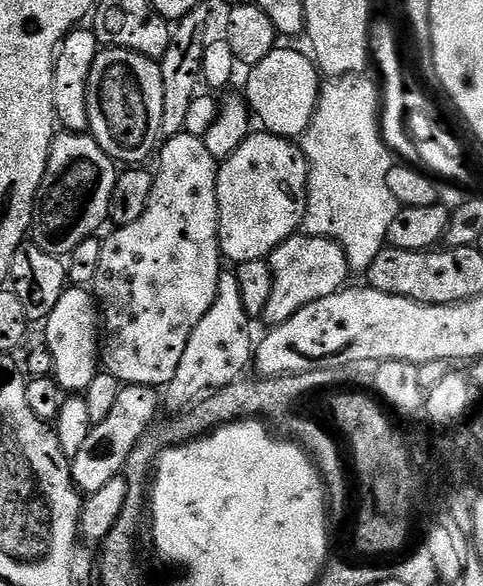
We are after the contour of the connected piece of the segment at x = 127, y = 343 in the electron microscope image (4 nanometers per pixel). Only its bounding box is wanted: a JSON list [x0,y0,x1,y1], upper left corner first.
[91,132,223,390]

